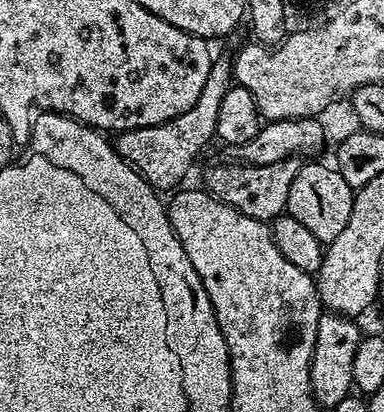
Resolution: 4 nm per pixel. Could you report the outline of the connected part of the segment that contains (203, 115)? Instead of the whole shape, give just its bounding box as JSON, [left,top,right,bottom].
[112,58,232,193]

